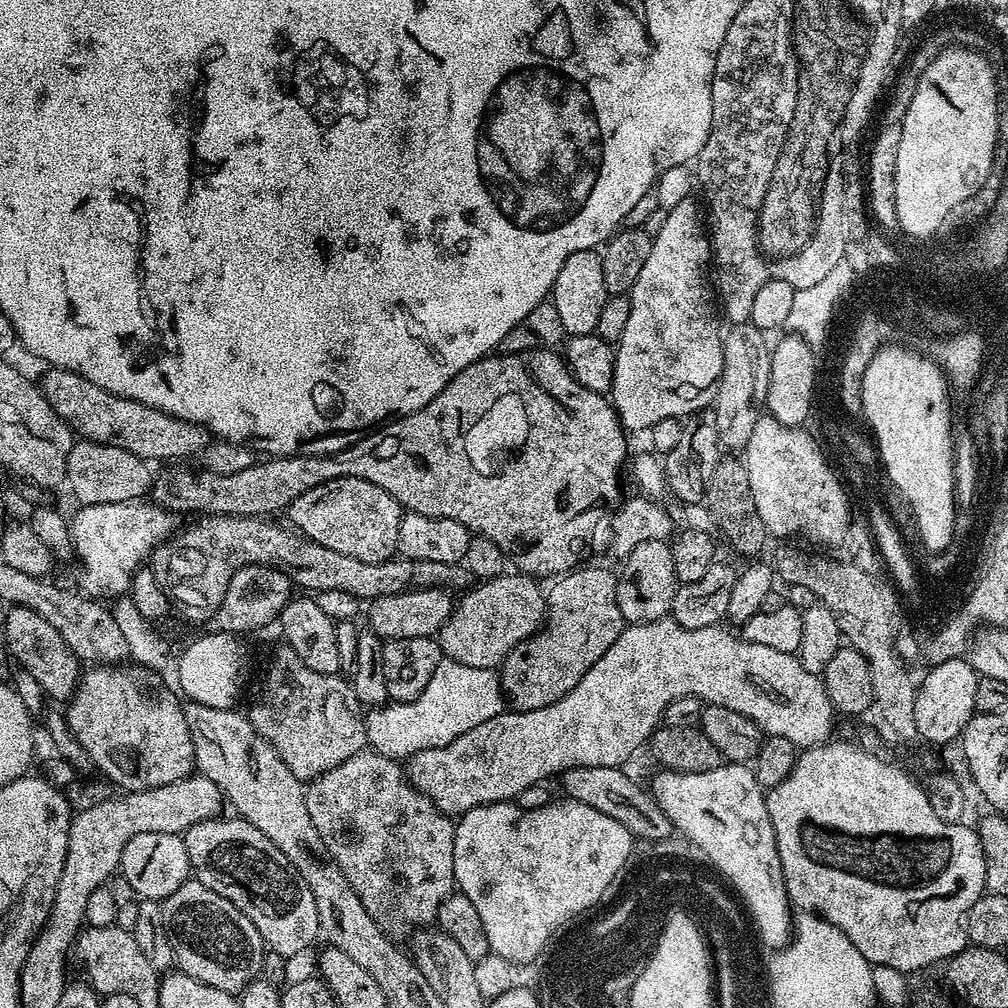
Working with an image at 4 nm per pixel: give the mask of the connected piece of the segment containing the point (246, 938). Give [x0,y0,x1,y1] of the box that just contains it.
[161,878,266,994]

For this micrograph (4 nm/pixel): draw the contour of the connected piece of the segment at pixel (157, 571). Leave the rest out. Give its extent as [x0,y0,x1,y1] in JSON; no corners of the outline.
[150,515,470,621]

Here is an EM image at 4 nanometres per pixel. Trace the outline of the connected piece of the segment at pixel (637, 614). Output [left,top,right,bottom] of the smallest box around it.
[616,540,678,625]

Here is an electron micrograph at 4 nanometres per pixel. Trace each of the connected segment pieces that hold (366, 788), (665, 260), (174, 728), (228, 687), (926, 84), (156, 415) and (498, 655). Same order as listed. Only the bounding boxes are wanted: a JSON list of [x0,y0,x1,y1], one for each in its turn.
[[304,752,456,938],[610,198,724,430],[66,662,196,792],[179,631,248,709],[896,47,1002,232],[38,367,210,462],[437,572,547,669]]

